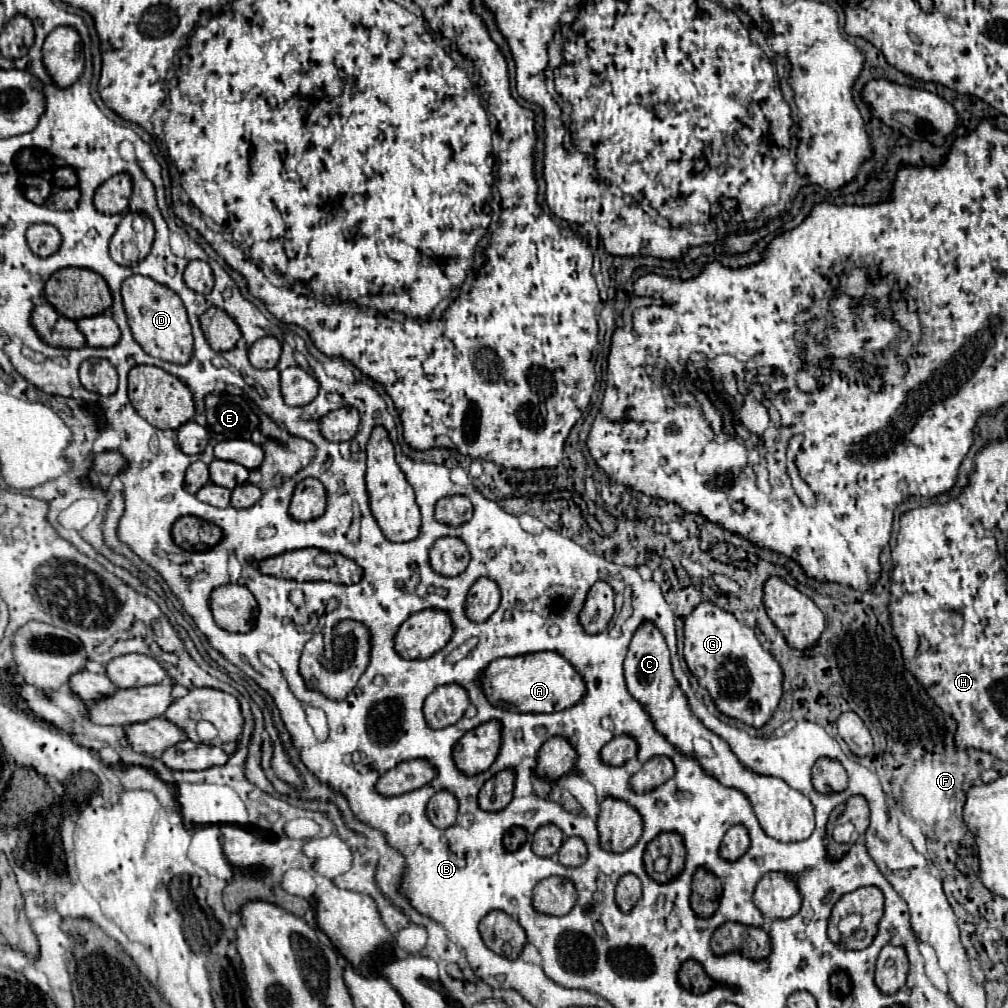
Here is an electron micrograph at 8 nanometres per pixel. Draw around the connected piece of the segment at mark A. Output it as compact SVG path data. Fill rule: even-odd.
M542 651L520 657L494 659L480 675L482 693L492 705L516 713L554 713L576 705L584 697L584 679L558 653Z

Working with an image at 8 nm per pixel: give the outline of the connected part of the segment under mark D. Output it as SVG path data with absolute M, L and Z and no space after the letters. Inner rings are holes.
M130 275L122 283L122 301L124 301L132 335L148 355L170 363L182 363L182 365L190 361L192 347L194 347L190 323L180 297L172 289L152 281L150 277Z

